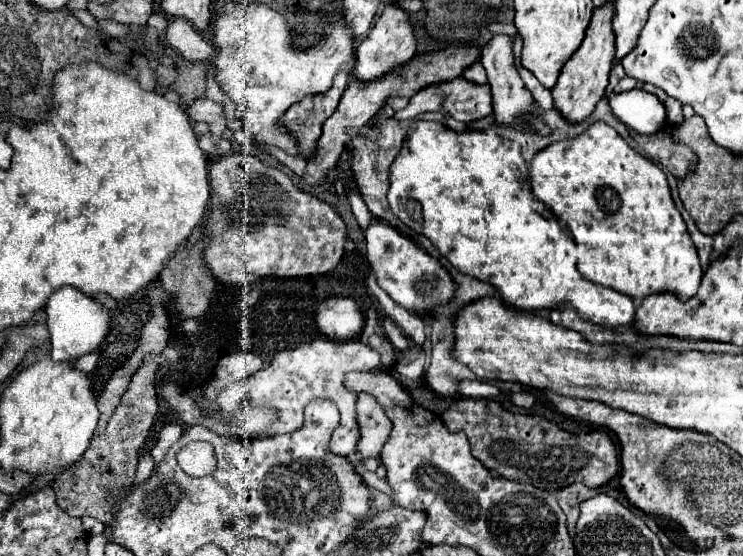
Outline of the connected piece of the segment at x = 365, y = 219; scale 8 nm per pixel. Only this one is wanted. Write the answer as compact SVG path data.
M346 188L346 195L348 201L350 202L352 212L358 221L358 224L360 225L362 230L365 230L371 223L373 215L368 210L359 193Z

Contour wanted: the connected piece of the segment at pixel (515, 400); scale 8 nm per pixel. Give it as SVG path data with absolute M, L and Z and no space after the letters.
M520 391L514 392L514 394L510 394L510 400L512 400L512 404L516 404L518 408L530 409L534 406L536 402L536 398L530 394L530 392Z

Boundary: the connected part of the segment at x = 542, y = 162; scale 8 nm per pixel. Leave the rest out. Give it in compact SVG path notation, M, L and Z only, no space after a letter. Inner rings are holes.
M594 122L576 138L554 142L540 150L532 160L532 188L538 200L552 208L572 230L578 246L578 270L586 280L610 286L632 298L656 292L676 292L686 300L696 294L702 266L698 250L670 196L666 174L648 158L632 150L606 122Z

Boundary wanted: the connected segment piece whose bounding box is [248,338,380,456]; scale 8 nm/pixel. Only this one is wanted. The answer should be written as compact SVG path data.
M312 340L306 342L294 350L282 350L274 356L268 368L258 370L254 376L248 378L250 396L254 402L270 402L270 406L278 406L280 422L274 430L270 430L270 436L282 434L282 432L294 432L300 428L300 418L304 412L304 406L310 400L324 398L338 406L340 410L340 426L334 430L330 450L340 456L350 456L356 452L358 440L360 440L360 426L356 420L356 392L348 390L344 386L344 378L348 372L370 372L380 366L380 354L362 342L336 342L336 340Z

